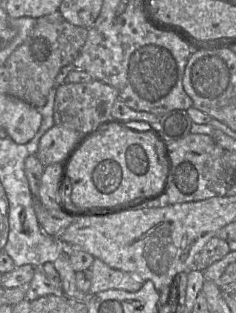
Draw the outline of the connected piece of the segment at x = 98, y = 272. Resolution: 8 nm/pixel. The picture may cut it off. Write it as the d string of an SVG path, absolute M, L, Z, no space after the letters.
M95 258L91 267L92 282L88 295L93 295L110 289L136 292L143 282L131 274L113 269L100 259Z

